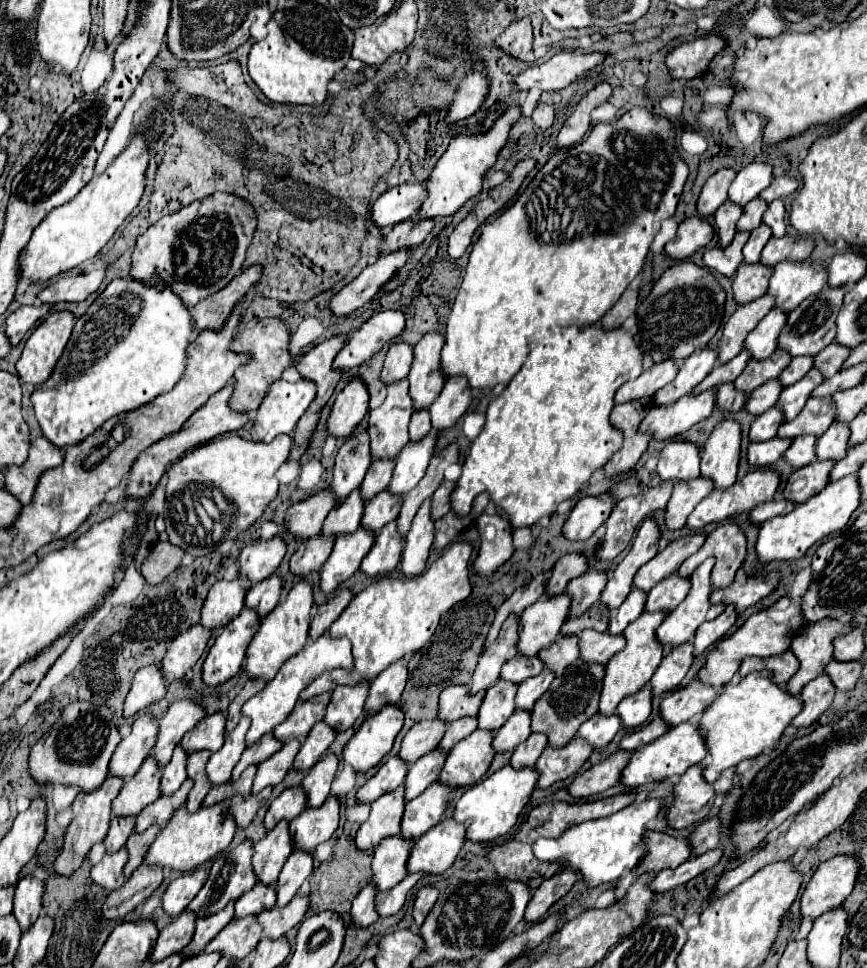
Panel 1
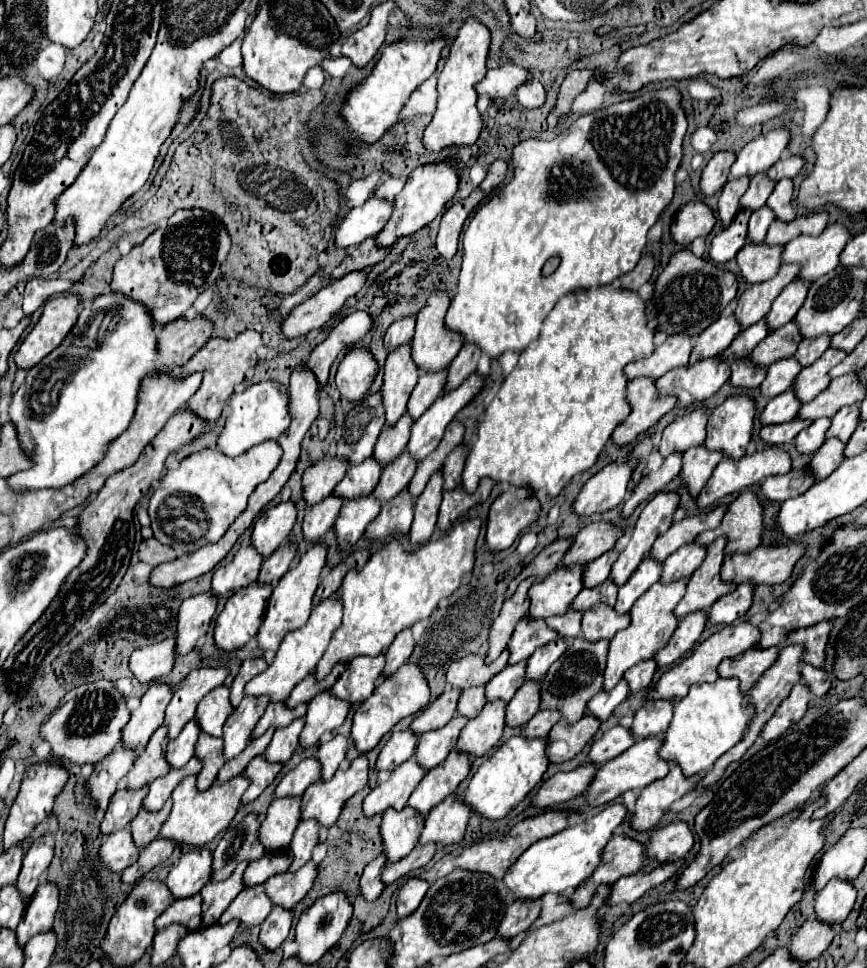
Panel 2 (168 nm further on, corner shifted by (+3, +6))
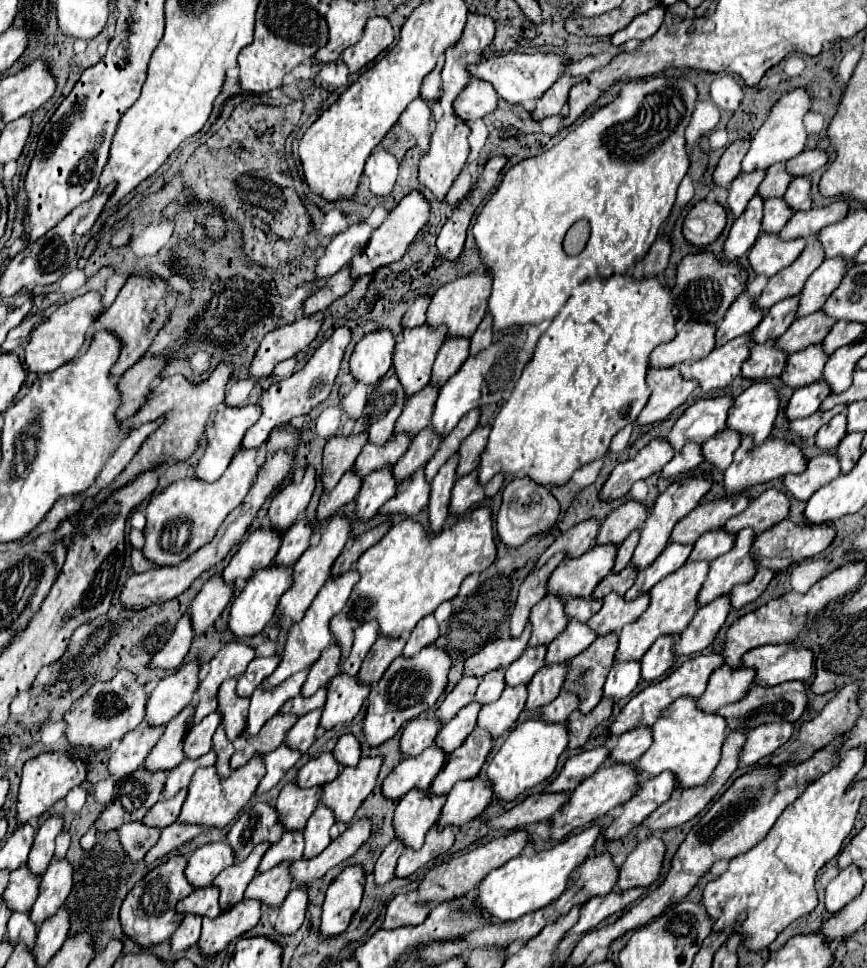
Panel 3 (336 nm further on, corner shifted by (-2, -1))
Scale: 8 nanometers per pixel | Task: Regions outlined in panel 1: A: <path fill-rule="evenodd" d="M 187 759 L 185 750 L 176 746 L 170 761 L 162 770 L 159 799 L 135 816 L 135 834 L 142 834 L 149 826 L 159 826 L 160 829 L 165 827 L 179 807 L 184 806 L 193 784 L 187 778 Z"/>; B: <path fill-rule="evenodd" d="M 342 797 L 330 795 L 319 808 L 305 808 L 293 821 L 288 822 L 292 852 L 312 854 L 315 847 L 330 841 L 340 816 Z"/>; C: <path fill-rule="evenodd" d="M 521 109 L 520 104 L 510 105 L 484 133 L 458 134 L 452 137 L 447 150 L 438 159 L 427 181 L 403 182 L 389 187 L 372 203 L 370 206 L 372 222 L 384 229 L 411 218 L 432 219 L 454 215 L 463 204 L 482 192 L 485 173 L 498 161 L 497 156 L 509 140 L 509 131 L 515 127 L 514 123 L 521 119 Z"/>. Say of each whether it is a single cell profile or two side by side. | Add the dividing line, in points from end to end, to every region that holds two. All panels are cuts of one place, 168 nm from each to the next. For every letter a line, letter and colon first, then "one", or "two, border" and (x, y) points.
A: two, border (187, 779), (174, 793), (160, 796)
B: one
C: two, border (426, 181), (427, 195), (420, 204), (415, 215), (416, 217)

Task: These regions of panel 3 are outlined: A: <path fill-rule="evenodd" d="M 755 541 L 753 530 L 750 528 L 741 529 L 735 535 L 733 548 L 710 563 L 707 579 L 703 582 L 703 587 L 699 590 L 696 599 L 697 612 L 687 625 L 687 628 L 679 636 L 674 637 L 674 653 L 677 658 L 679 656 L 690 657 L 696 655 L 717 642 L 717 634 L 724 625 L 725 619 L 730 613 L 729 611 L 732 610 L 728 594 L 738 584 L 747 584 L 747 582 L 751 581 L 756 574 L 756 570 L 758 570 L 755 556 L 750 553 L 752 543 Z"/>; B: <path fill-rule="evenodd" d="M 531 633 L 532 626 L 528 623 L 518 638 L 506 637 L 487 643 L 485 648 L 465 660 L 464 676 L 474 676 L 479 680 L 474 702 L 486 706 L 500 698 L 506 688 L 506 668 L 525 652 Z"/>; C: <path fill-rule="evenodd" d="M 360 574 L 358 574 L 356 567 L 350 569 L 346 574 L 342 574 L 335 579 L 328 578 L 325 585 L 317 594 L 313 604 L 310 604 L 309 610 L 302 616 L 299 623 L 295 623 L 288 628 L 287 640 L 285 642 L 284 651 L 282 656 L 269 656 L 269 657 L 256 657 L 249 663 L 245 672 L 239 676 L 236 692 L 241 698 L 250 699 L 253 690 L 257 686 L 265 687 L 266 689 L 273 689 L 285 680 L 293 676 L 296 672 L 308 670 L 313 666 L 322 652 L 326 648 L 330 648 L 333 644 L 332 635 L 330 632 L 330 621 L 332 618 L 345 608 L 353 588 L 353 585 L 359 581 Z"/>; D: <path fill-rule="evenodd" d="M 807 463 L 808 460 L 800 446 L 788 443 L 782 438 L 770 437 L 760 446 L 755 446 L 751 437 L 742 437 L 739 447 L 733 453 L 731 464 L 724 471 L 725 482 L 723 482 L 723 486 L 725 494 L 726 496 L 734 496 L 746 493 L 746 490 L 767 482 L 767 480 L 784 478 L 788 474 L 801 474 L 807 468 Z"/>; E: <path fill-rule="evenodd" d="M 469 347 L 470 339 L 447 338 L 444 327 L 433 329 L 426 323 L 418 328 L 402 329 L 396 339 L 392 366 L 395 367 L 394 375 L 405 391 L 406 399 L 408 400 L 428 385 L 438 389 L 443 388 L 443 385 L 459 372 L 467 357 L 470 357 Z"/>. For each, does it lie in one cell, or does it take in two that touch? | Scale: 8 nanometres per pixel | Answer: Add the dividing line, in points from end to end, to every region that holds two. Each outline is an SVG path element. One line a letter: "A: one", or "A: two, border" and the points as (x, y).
A: two, border (727, 595), (720, 595), (711, 602), (698, 607)
B: two, border (505, 669), (498, 667), (485, 673), (478, 679)
C: two, border (280, 656), (276, 668), (261, 684)
D: one
E: two, border (446, 337), (436, 352), (431, 367), (429, 384)

